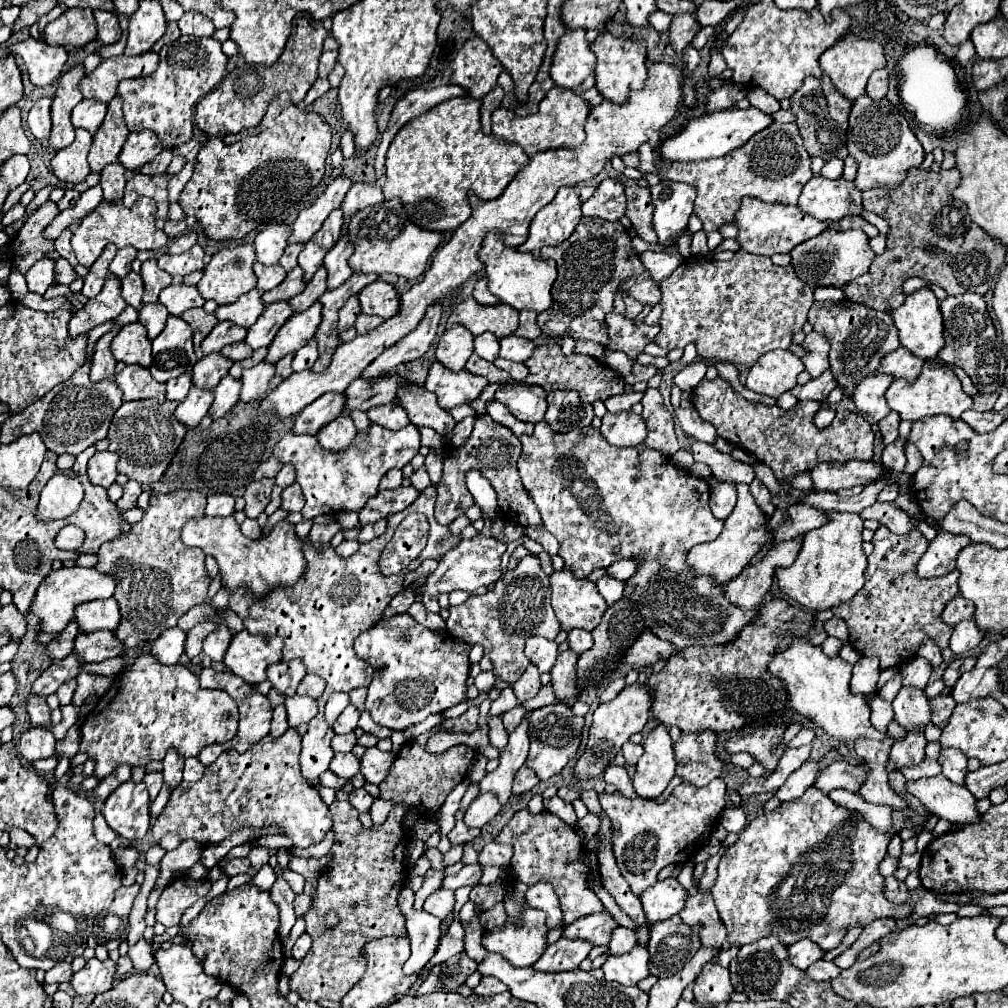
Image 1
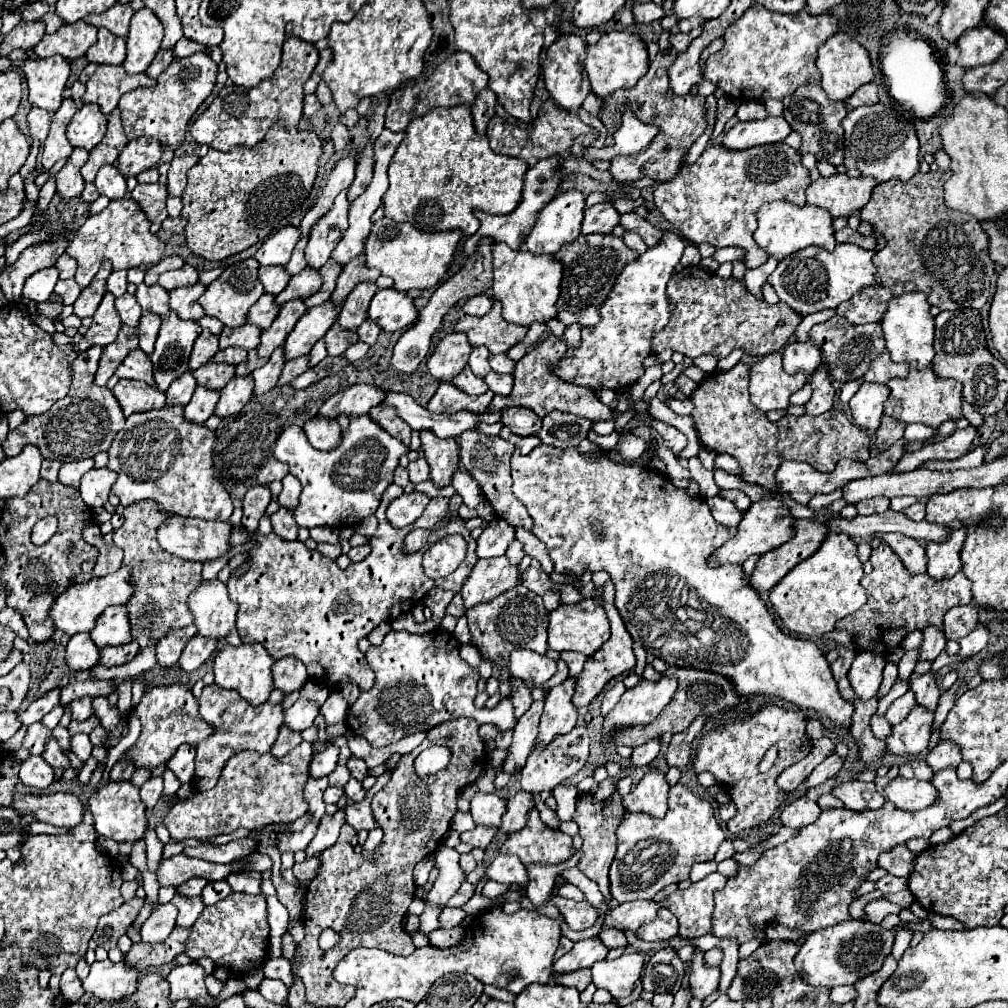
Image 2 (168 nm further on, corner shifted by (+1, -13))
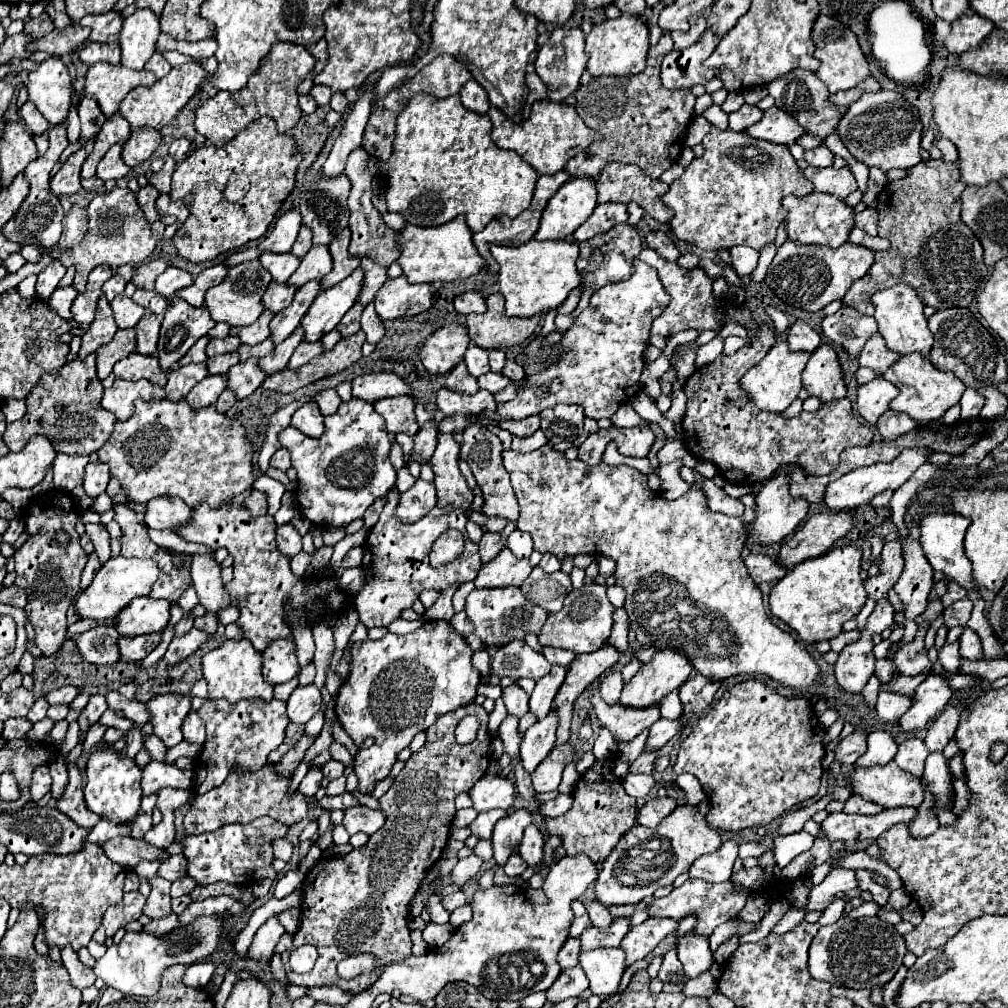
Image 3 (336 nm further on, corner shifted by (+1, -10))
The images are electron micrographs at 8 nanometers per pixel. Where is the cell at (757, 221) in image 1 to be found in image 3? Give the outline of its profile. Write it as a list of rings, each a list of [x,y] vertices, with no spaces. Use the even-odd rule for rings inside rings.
[[[810,193],[806,197],[794,197],[788,195],[782,199],[782,207],[788,211],[784,223],[786,233],[790,241],[798,243],[816,243],[826,247],[840,247],[846,243],[850,229],[854,227],[854,211],[844,201],[834,199],[834,195],[822,195],[822,193]]]

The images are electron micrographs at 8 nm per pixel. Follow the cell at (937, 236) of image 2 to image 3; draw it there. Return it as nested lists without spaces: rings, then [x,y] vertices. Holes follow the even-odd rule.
[[[944,161],[918,163],[906,171],[906,177],[890,181],[878,195],[876,211],[878,235],[892,245],[876,253],[872,271],[850,287],[842,305],[854,307],[862,315],[874,315],[872,295],[896,283],[906,283],[934,309],[968,307],[980,293],[988,269],[978,237],[960,219],[960,193],[964,187],[964,183],[958,183],[956,163]]]

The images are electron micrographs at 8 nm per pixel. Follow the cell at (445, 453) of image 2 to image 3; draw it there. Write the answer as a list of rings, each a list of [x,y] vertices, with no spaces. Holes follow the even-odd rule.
[[[438,435],[436,451],[430,459],[434,471],[434,487],[440,507],[470,507],[474,495],[468,489],[460,469],[458,469],[458,453],[460,445],[454,435]]]

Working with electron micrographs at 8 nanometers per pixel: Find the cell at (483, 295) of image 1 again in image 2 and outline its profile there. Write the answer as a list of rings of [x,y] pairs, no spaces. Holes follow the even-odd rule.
[[[472,296],[466,300],[466,304],[462,306],[464,314],[472,314],[472,316],[484,316],[488,314],[492,308],[492,300],[488,296]]]

